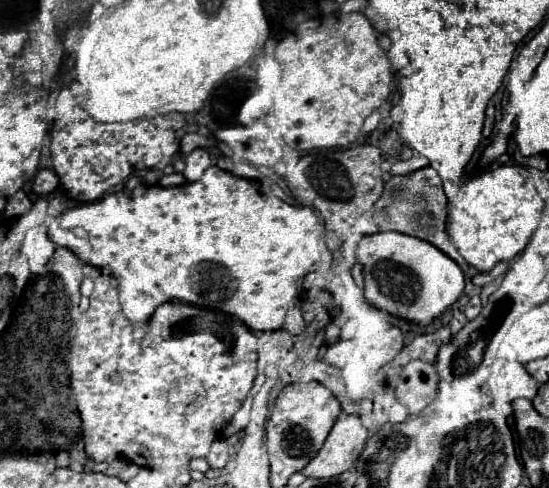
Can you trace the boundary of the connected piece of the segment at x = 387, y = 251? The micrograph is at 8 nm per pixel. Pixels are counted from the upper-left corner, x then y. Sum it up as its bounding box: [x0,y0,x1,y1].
[356,231,466,325]

